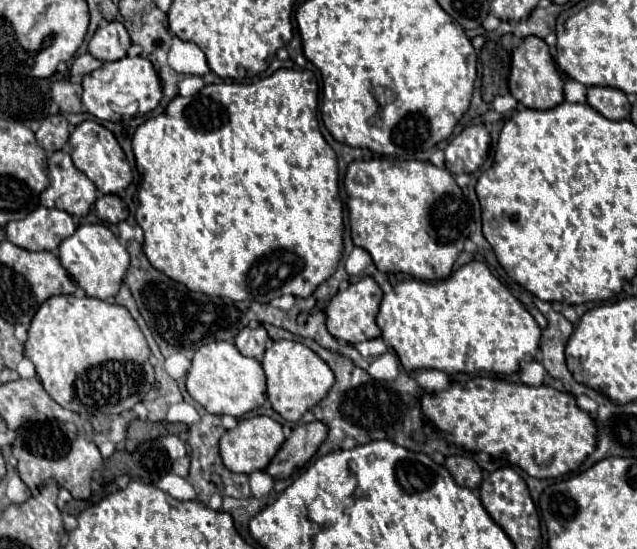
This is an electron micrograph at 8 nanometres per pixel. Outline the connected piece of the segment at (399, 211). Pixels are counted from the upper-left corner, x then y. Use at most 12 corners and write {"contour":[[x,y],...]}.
{"contour":[[352,161],[352,241],[440,281],[472,205],[428,161]]}

